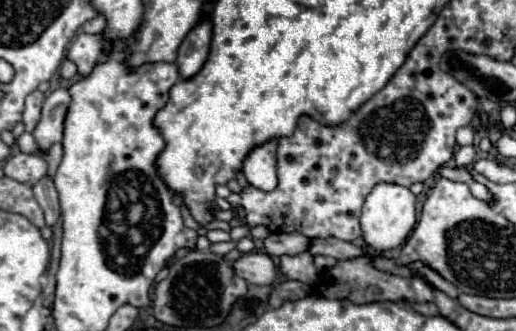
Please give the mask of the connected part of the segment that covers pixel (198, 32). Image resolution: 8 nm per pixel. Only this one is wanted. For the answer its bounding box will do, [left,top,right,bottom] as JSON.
[178,17,212,79]

